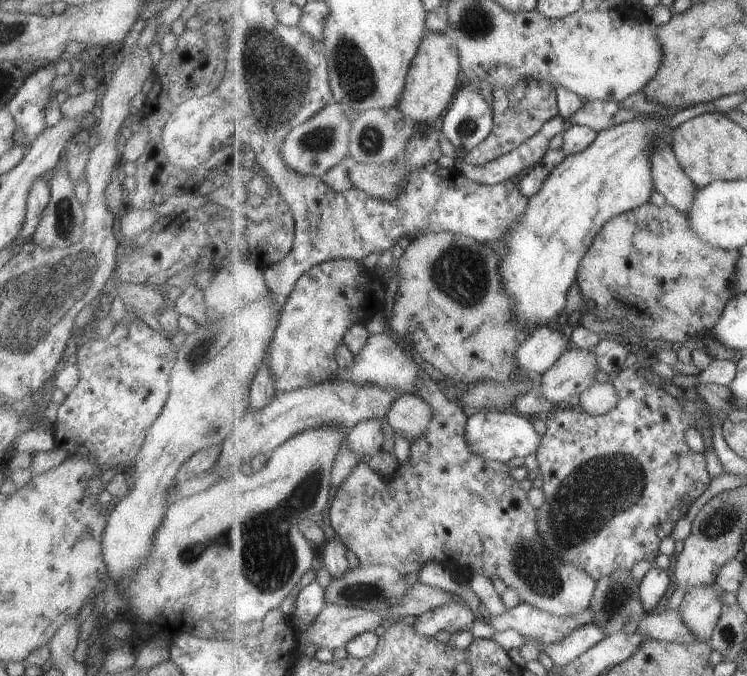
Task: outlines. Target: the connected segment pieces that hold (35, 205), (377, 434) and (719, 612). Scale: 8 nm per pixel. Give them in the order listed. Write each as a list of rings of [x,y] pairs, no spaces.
[[[40,177],[30,188],[27,196],[27,215],[25,218],[24,226],[20,230],[22,240],[32,242],[32,236],[40,224],[40,216],[46,205],[50,202],[50,187],[49,182]]]
[[[372,418],[372,420],[362,421],[352,432],[347,440],[350,448],[358,454],[362,461],[374,454],[382,451],[382,446],[386,442],[386,430],[384,430],[384,420]]]
[[[718,584],[700,586],[688,591],[685,601],[679,610],[682,610],[686,626],[696,632],[700,641],[711,641],[716,626],[723,617],[724,607],[720,594],[724,590]]]

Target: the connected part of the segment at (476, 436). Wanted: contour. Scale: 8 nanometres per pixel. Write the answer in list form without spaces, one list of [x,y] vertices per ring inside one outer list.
[[[483,409],[470,412],[468,422],[468,442],[472,450],[491,461],[508,462],[514,458],[526,458],[538,452],[544,437],[534,426],[534,419],[520,413],[506,413],[499,409]]]

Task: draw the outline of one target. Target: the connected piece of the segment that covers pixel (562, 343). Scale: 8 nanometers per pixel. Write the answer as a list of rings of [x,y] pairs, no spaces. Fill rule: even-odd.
[[[544,325],[524,342],[516,358],[520,368],[530,370],[532,375],[545,374],[556,366],[571,342],[572,338],[568,339],[561,327],[552,329]]]

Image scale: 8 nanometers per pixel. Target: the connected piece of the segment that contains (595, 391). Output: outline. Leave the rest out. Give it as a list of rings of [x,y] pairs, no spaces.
[[[611,381],[609,383],[596,383],[588,388],[584,394],[581,394],[580,398],[584,411],[592,416],[610,414],[620,404],[620,392]]]

